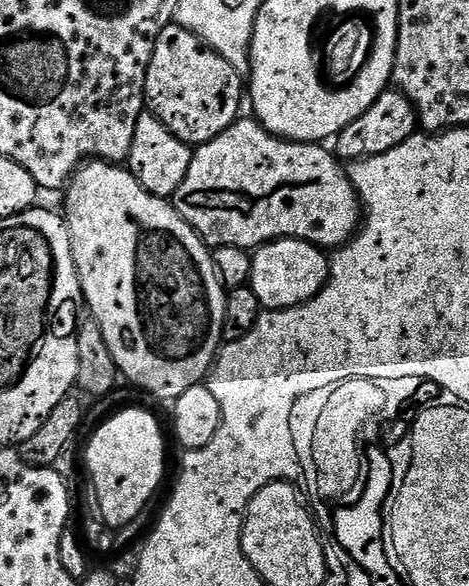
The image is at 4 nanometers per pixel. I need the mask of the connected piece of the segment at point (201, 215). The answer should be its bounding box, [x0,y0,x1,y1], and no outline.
[173,117,361,249]

